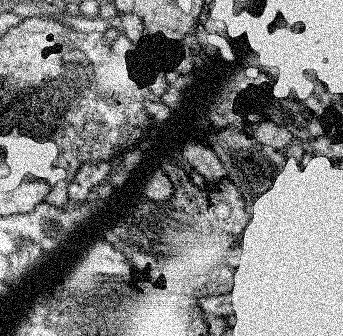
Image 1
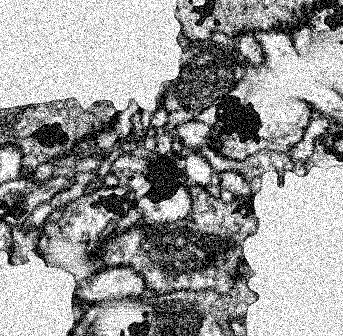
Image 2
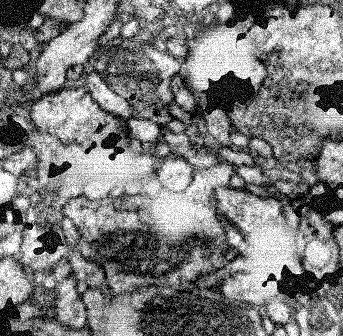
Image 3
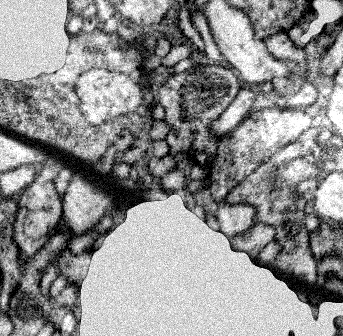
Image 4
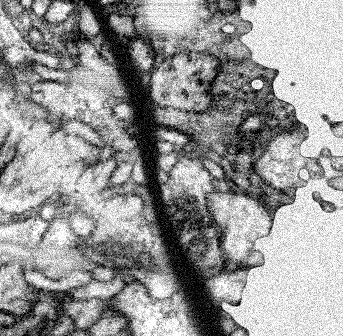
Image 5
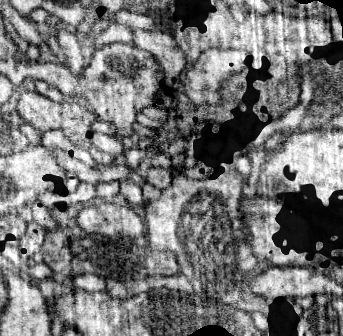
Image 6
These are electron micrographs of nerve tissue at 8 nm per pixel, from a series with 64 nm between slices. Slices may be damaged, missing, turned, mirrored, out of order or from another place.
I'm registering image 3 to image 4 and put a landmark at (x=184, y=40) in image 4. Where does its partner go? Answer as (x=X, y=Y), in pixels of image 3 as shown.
(x=147, y=15)

